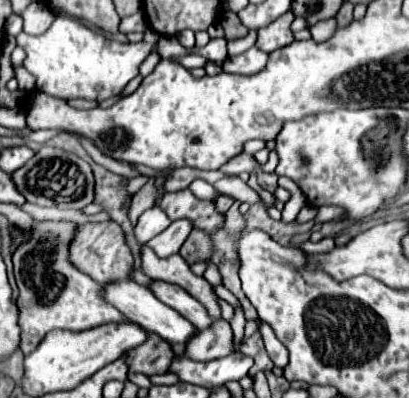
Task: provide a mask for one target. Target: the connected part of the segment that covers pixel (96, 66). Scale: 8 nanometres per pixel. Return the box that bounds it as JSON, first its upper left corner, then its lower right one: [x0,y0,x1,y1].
[16,16,158,102]

